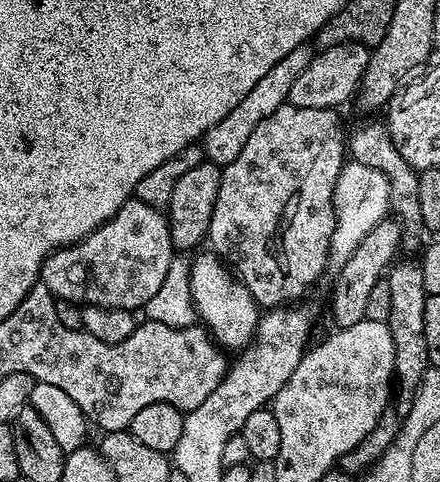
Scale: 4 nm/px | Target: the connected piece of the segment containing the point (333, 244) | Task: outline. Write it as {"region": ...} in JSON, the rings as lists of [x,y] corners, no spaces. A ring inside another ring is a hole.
{"region":[[[353,160],[342,163],[340,176],[336,176],[334,189],[334,231],[330,241],[331,271],[337,272],[348,264],[348,256],[356,252],[360,240],[380,224],[390,214],[390,189],[384,172],[376,172],[376,168],[368,168],[368,164],[360,164]]]}

